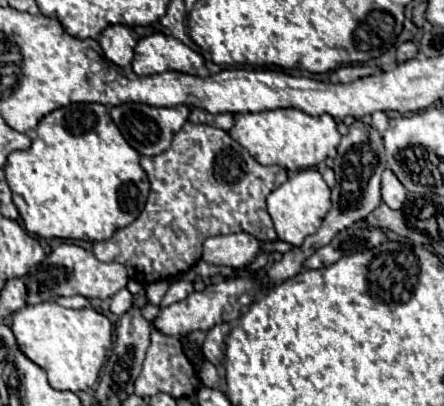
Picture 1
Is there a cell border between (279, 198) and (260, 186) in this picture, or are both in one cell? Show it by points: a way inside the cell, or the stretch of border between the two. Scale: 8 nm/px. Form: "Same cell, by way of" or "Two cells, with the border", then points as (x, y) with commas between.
Two cells, with the border (278, 239), (267, 208), (266, 199), (277, 186), (284, 184), (289, 176)

